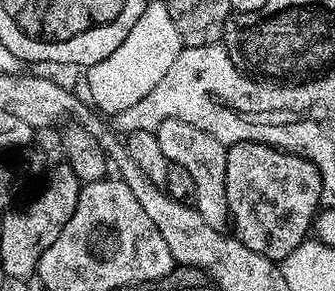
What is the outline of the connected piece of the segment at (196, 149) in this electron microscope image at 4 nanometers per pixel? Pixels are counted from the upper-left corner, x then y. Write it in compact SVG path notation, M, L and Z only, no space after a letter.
M169 119L158 127L156 132L160 141L160 149L164 149L164 157L169 163L184 165L196 184L196 201L193 206L198 208L200 217L212 225L212 229L220 232L227 230L231 222L230 206L226 196L226 148L227 144L216 141L204 129L196 129L188 121Z

